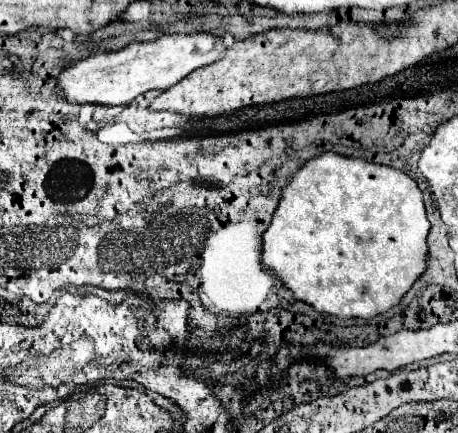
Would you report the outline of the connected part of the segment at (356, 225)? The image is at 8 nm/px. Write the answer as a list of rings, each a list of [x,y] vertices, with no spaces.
[[[328,150],[304,162],[282,188],[272,222],[262,234],[262,264],[272,270],[298,300],[318,312],[340,318],[372,318],[396,306],[424,272],[428,230],[426,206],[414,178],[384,164]]]

